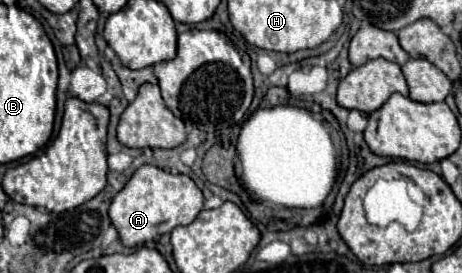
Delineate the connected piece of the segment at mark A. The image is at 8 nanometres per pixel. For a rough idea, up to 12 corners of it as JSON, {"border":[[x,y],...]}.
{"border":[[139,167],[109,219],[125,247],[189,225],[203,193],[187,175]]}

